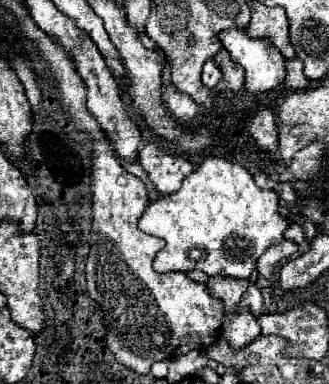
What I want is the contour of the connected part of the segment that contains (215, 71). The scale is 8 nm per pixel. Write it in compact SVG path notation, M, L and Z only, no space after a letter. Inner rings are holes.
M210 58L206 64L204 64L204 72L202 72L202 84L206 86L206 88L210 88L210 90L214 90L216 88L216 84L218 84L218 76L220 76L222 72L220 72L220 68L218 68L218 64Z

